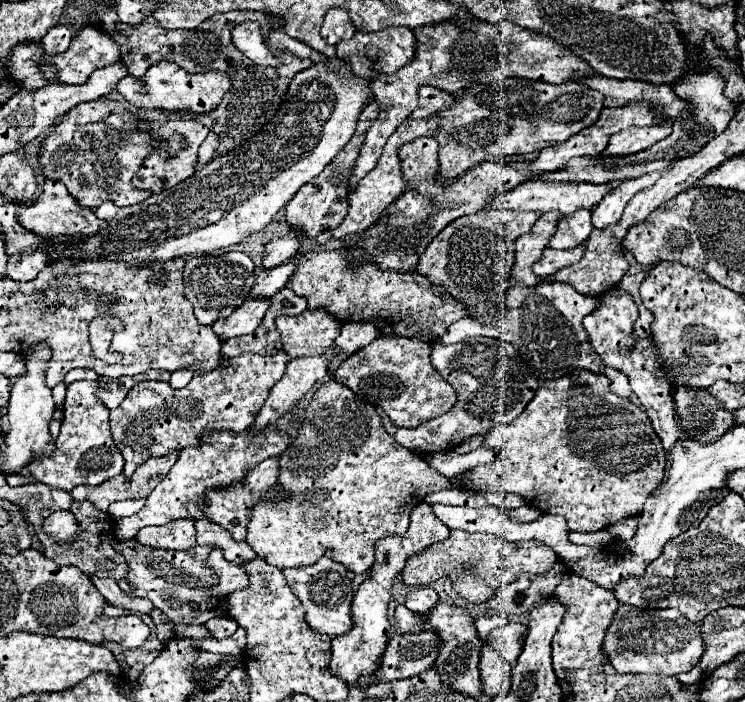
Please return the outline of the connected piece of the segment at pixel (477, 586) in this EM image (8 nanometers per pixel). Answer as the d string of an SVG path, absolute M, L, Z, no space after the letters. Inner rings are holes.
M451 530L443 542L431 544L423 552L411 556L401 572L401 578L407 586L427 586L439 578L451 578L453 590L467 602L479 604L493 596L493 590L511 584L517 574L543 574L555 564L557 554L543 542L507 542L491 534L467 534L461 530ZM471 568L471 572L465 572Z

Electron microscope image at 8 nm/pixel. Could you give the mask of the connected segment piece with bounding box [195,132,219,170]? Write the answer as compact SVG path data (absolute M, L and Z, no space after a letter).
M209 132L207 138L203 140L203 144L199 146L199 154L197 154L197 164L195 164L195 170L199 170L201 166L205 166L217 152L217 146L219 146L219 136L215 132Z

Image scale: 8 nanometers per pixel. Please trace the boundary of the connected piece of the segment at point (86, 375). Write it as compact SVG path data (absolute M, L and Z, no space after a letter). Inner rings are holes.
M75 368L75 370L71 370L71 372L65 376L65 382L71 384L71 382L75 382L75 380L97 380L97 378L99 378L99 376L97 376L95 372L91 372L91 370L85 370L85 368L83 368L83 370L77 370L77 368Z

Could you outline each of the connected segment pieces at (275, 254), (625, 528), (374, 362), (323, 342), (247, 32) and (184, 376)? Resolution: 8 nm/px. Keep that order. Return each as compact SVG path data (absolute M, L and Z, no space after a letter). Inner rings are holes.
M289 230L285 236L273 238L263 252L263 268L277 268L277 264L285 264L291 256L297 254L301 246L301 232Z
M635 516L633 518L623 518L623 520L615 522L613 526L609 526L609 532L615 534L619 540L627 540L627 538L631 538L635 534L635 526L637 526L635 522L637 522Z
M379 336L367 348L351 354L337 370L335 380L349 386L369 404L379 404L397 428L415 428L437 418L457 402L455 390L431 366L431 344L407 336Z
M323 308L303 310L303 314L297 316L279 316L275 322L283 340L283 352L287 352L289 358L329 352L335 348L335 338L341 332L341 324L335 324Z
M243 22L232 30L231 40L251 62L261 66L281 66L283 62L271 52L265 36L261 34L259 22Z
M191 368L185 370L178 370L171 374L170 385L174 389L181 389L185 387L193 378L194 372Z

